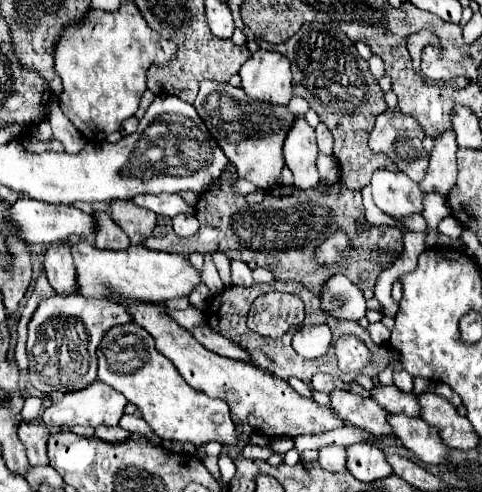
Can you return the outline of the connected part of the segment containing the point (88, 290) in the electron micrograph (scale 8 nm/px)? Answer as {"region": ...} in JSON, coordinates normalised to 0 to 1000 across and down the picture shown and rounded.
{"region":[[[168,488],[147,504],[164,598],[180,606],[263,606],[263,610],[305,610],[334,618],[355,606],[392,602],[400,585],[409,585],[417,569],[417,553],[400,545],[392,524],[376,516],[326,512],[301,500],[268,500],[263,508],[205,508],[201,500]]]}

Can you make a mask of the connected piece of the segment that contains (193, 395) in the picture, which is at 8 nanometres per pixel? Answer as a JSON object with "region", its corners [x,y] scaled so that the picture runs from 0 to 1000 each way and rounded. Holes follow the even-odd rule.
{"region":[[[280,654],[230,667],[210,691],[201,724],[205,772],[247,793],[263,809],[263,817],[280,821],[297,854],[334,894],[396,898],[409,911],[442,894],[475,911],[492,907],[496,886],[471,821],[454,809],[434,809],[425,797],[413,797],[380,776],[363,744],[322,711],[317,683],[309,683],[305,671],[297,671]],[[284,740],[297,744],[284,748]]]}

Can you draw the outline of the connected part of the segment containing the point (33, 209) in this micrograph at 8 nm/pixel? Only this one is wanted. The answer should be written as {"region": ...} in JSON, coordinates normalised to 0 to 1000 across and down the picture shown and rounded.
{"region":[[[44,402],[35,415],[23,419],[19,431],[23,431],[19,451],[35,467],[35,480],[56,496],[114,496],[114,492],[139,488],[151,476],[180,484],[201,463],[197,443],[189,435],[176,435],[164,423],[143,419],[143,415],[127,419],[127,415],[98,415],[98,411],[77,411],[64,402]]]}

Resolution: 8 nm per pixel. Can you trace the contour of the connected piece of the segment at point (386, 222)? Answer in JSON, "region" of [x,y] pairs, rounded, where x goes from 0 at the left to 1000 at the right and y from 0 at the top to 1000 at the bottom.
{"region":[[[757,378],[757,382],[749,386],[749,394],[753,394],[757,443],[761,443],[766,455],[774,455],[774,459],[815,459],[815,455],[820,455],[820,447],[815,447],[811,439],[795,435],[795,431],[778,419],[778,411],[774,411],[774,402],[770,402],[770,382],[766,382],[766,378]]]}

